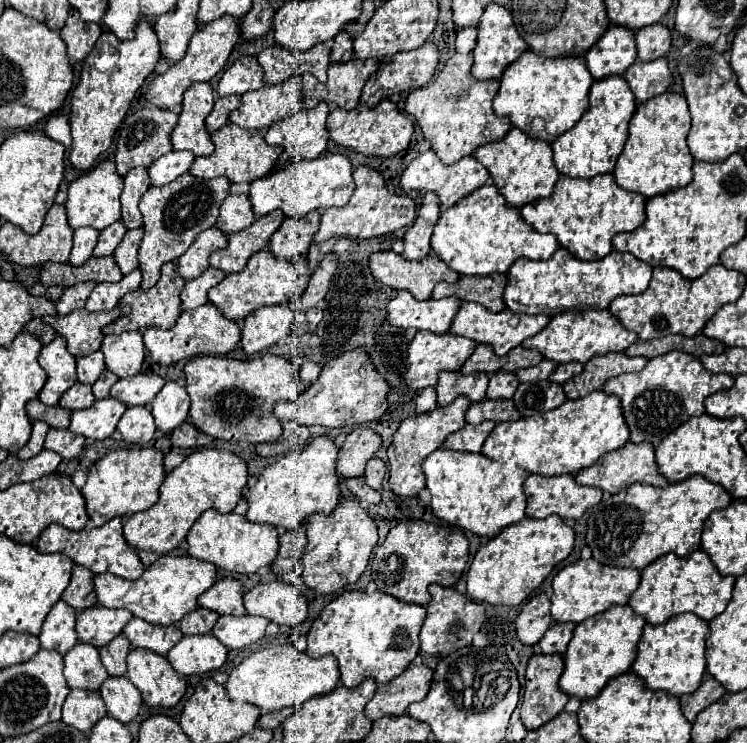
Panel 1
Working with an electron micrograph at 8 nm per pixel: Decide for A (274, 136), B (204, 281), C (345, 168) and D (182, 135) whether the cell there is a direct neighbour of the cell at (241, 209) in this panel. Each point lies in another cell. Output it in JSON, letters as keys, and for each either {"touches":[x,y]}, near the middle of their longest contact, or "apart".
{"A":"apart","B":"apart","C":{"touches":[251,206]},"D":"apart"}

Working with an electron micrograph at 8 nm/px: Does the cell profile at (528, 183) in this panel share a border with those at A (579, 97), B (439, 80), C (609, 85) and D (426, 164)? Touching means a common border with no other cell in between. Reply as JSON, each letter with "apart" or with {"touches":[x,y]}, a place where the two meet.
{"A":{"touches":[529,135]},"B":{"touches":[491,141]},"C":{"touches":[553,159]},"D":{"touches":[483,165]}}

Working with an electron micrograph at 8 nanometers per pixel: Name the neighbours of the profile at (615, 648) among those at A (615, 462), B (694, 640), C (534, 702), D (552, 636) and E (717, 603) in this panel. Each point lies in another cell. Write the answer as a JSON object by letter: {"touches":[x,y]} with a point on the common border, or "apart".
{"A":"apart","B":{"touches":[636,646]},"C":{"touches":[559,678]},"D":{"touches":[570,639]},"E":{"touches":[637,613]}}

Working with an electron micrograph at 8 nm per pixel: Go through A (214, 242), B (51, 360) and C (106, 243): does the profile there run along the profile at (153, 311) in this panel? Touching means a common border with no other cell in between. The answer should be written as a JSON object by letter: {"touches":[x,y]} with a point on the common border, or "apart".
{"A":{"touches":[179,272]},"B":"apart","C":"apart"}

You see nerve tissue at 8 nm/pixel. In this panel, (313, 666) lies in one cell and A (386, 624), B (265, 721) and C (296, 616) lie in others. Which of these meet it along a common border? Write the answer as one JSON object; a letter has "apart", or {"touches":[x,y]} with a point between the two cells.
{"A":{"touches":[326,655]},"B":{"touches":[276,710]},"C":"apart"}

